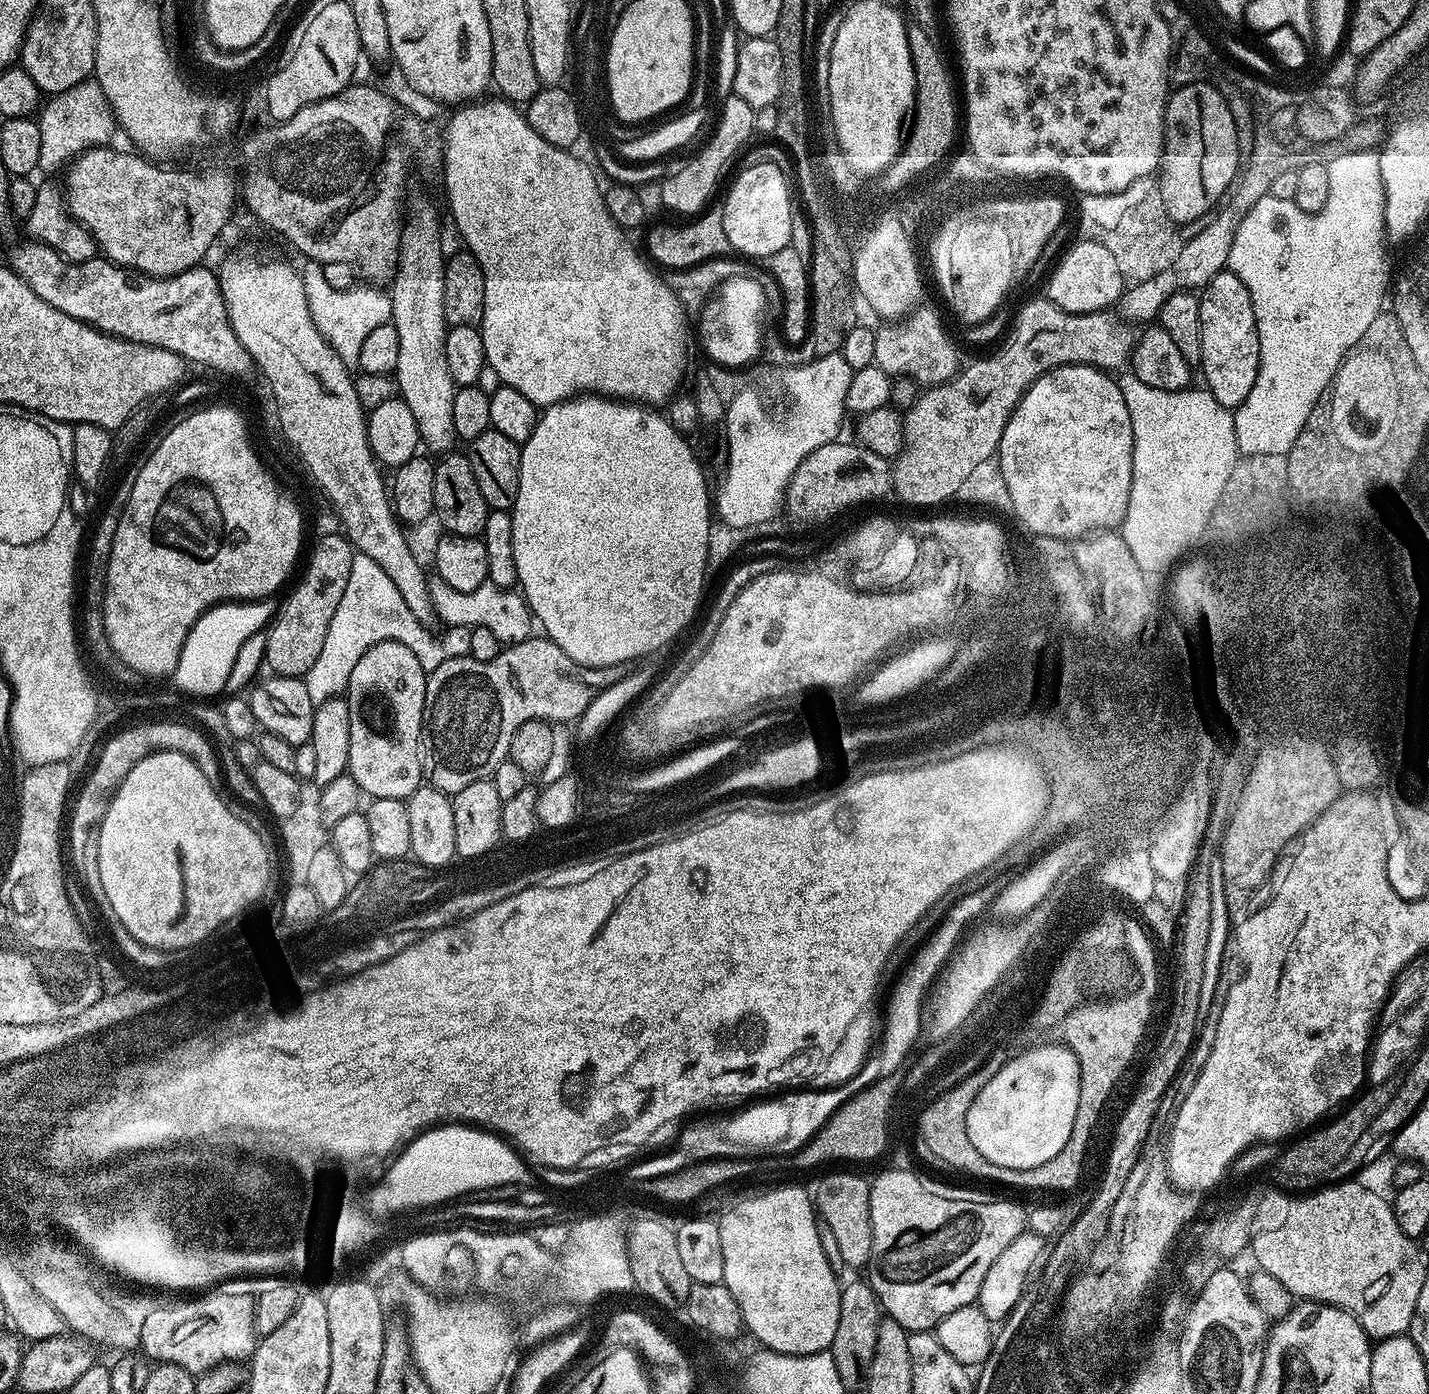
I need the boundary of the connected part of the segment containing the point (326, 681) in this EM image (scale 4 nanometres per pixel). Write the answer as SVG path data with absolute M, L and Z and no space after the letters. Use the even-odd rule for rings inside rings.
M359 554L353 555L346 594L342 594L342 602L338 602L334 618L330 618L330 630L326 630L326 642L322 642L318 662L314 662L314 666L310 666L308 673L302 677L306 690L310 690L310 702L319 705L343 697L348 691L350 673L358 658L362 658L362 654L366 654L366 650L378 642L402 642L402 646L406 646L406 650L411 650L414 658L418 658L418 666L422 666L426 674L438 670L438 666L442 666L442 662L450 657L468 655L467 627L449 627L445 631L448 633L444 636L444 644L432 630L410 614L410 606L406 606L402 594L398 594L398 586L386 578L386 570L382 570L378 562L370 562L370 558Z

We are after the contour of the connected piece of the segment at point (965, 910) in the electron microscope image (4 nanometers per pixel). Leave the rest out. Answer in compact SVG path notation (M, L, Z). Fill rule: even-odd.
M992 878L981 884L984 884L981 888L976 888L973 892L966 893L961 900L953 902L952 909L944 916L944 921L933 930L932 937L917 950L916 957L912 960L912 965L901 974L900 981L897 982L896 989L893 990L892 997L888 1000L888 1029L884 1032L884 1041L881 1043L879 1041L878 1047L875 1049L880 1056L877 1056L873 1051L871 1054L876 1057L876 1060L873 1060L871 1056L867 1059L871 1064L876 1064L876 1072L885 1072L887 1076L893 1075L893 1073L897 1071L896 1067L907 1058L908 1051L915 1046L916 1039L921 1039L922 1021L926 1016L926 997L933 991L938 977L944 972L946 965L957 951L958 945L965 939L966 934L964 934L964 931L966 931L991 904L995 905L997 903L1002 887L1001 881Z

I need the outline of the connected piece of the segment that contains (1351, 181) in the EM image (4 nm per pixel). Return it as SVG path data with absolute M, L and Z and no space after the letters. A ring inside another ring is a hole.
M1375 151L1345 152L1340 156L1327 161L1330 174L1330 198L1326 198L1326 206L1323 211L1314 216L1298 210L1295 200L1283 200L1272 195L1262 197L1246 214L1246 218L1240 220L1236 228L1234 240L1230 246L1230 258L1228 268L1246 286L1250 294L1250 302L1254 306L1254 318L1258 326L1258 350L1260 351L1260 365L1258 366L1258 378L1254 382L1254 390L1246 394L1246 402L1242 402L1232 413L1234 418L1234 438L1236 450L1243 455L1276 454L1288 455L1298 441L1298 436L1306 426L1310 414L1316 403L1323 398L1328 389L1332 387L1332 379L1340 368L1340 363L1347 358L1352 347L1370 330L1370 322L1381 315L1380 303L1384 300L1384 244L1386 245L1386 233L1384 231L1384 187L1380 178L1380 158Z

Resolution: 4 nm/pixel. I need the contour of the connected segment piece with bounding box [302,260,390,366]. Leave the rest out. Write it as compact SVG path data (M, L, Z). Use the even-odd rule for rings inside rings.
M308 260L302 268L304 285L306 286L306 300L310 306L310 314L314 318L316 329L322 334L338 356L342 358L344 364L349 366L358 365L358 353L362 351L362 342L381 323L379 319L370 318L377 312L377 317L384 318L389 315L390 300L383 287L373 286L368 282L360 282L357 288L335 288L328 281L325 265L317 260ZM377 304L377 308L376 308Z

